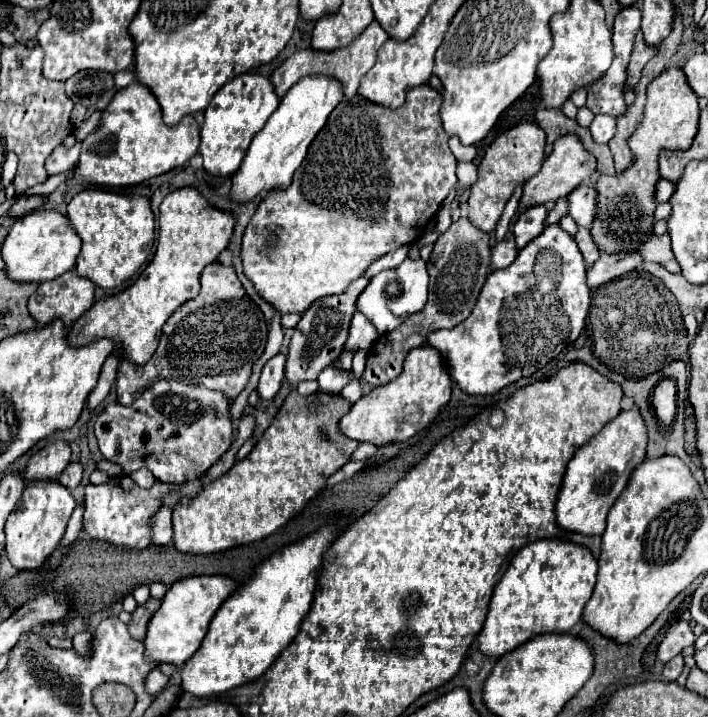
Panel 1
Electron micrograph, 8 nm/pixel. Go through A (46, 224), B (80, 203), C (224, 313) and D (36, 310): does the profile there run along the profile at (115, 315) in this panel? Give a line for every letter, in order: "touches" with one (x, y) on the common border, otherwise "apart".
A: apart
B: touches (156, 238)
C: touches (168, 318)
D: touches (84, 312)

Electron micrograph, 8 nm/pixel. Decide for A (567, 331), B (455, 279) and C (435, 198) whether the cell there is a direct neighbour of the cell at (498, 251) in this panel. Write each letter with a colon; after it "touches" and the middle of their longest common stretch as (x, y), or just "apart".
A: touches (507, 265)
B: touches (489, 258)
C: apart

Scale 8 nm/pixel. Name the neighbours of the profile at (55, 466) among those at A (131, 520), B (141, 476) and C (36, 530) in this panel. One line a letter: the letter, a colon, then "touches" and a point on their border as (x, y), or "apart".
A: apart
B: apart
C: touches (43, 479)

